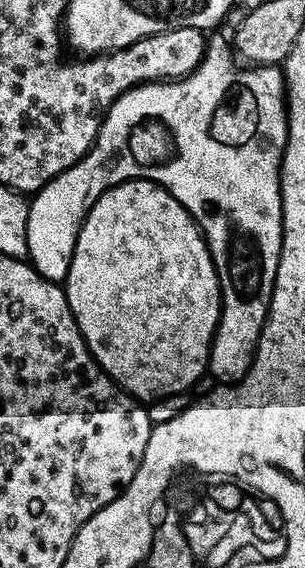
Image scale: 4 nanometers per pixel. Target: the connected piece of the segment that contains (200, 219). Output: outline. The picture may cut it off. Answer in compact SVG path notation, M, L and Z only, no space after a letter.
M210 41L206 45L203 60L187 77L164 82L143 82L140 86L133 86L130 90L118 96L111 104L109 111L103 115L101 127L97 133L97 141L93 143L89 153L84 154L71 168L67 168L62 174L55 176L42 190L38 190L36 194L32 195L29 202L29 219L27 220L25 239L29 245L27 258L31 265L47 280L58 284L64 283L71 264L71 256L75 252L77 233L87 216L87 212L95 204L95 200L99 200L99 196L103 196L103 192L107 192L112 186L117 186L120 182L129 182L133 178L145 178L148 182L159 183L164 190L171 192L171 196L175 196L175 200L179 200L179 204L183 204L183 208L187 208L187 212L201 227L201 235L204 236L207 248L211 252L211 260L215 264L217 279L221 285L221 318L217 321L217 333L213 335L213 345L209 348L207 370L210 375L214 374L221 381L218 383L236 384L248 374L253 363L253 356L257 352L257 341L261 335L265 318L269 314L277 265L281 259L281 245L283 244L281 158L285 154L285 145L289 139L289 112L284 73L276 66L239 64L230 43L225 42Z

